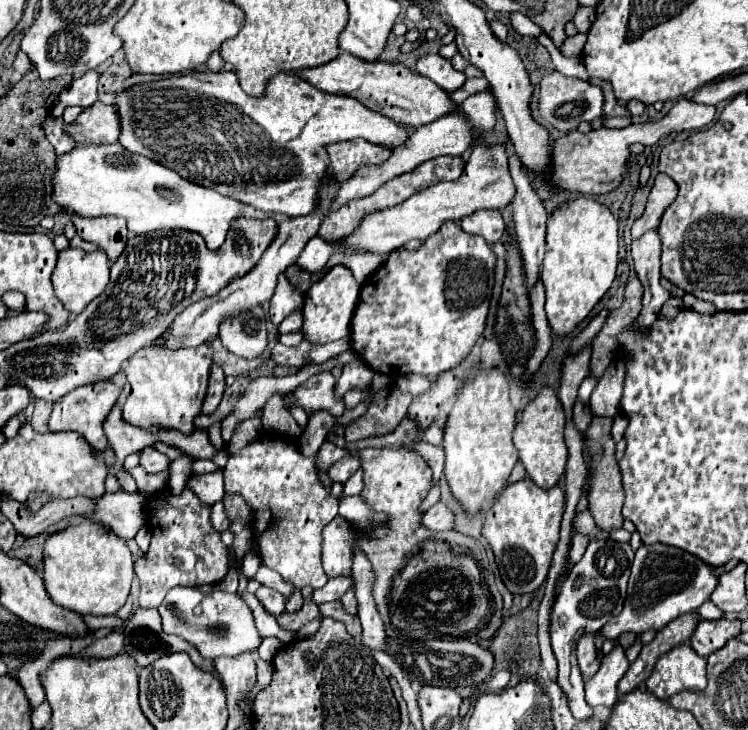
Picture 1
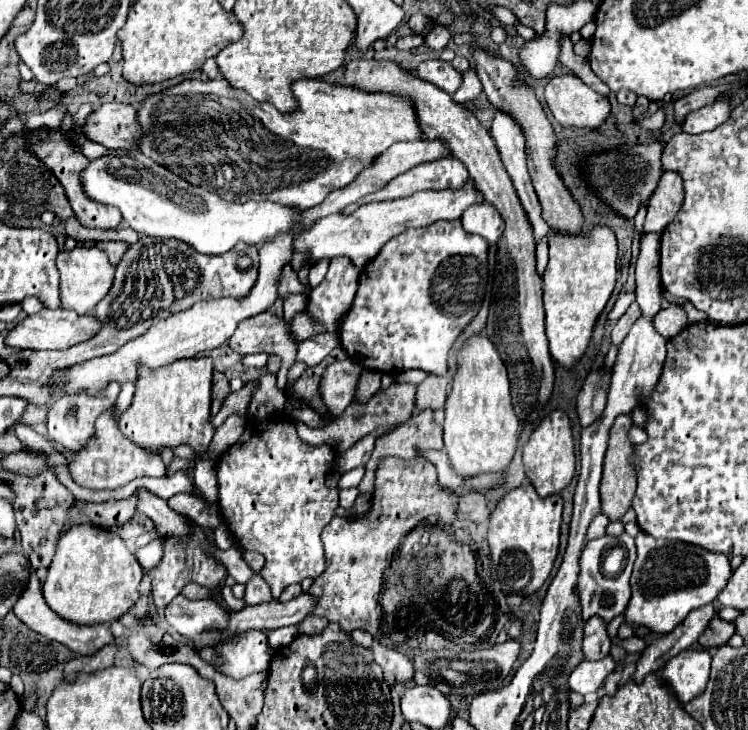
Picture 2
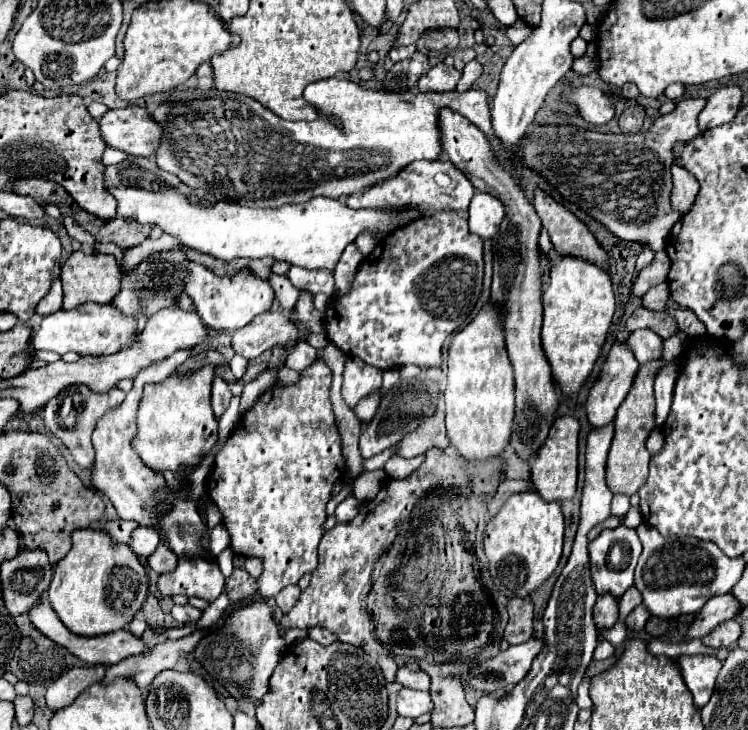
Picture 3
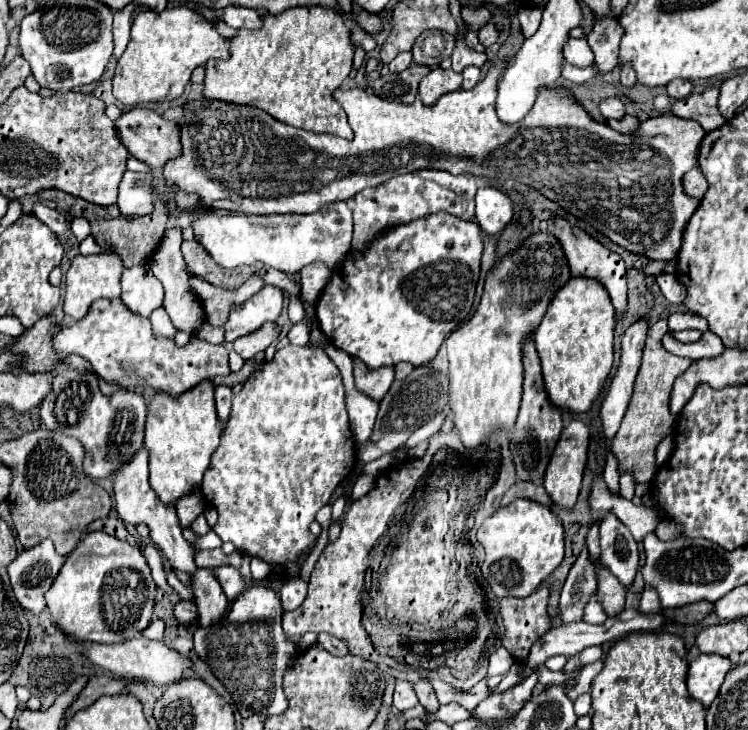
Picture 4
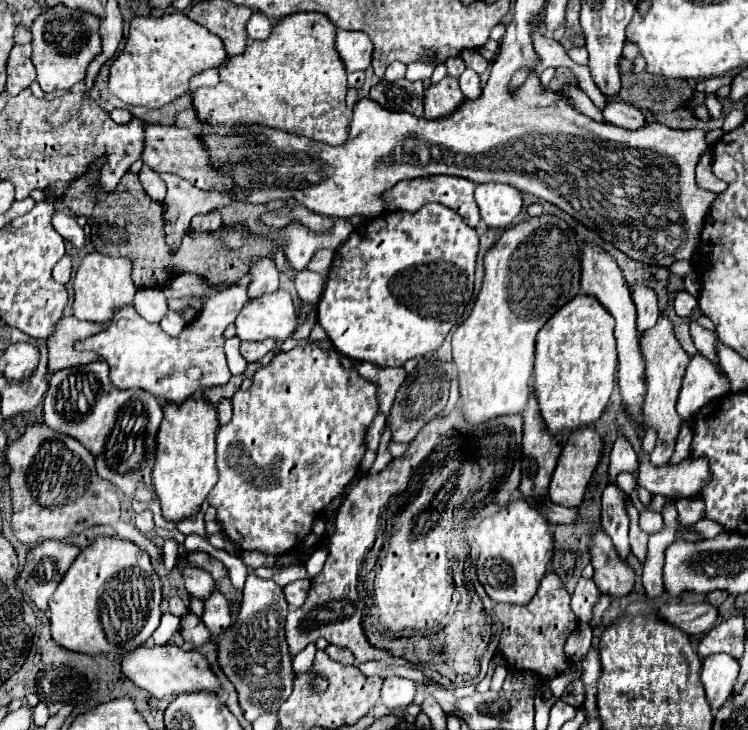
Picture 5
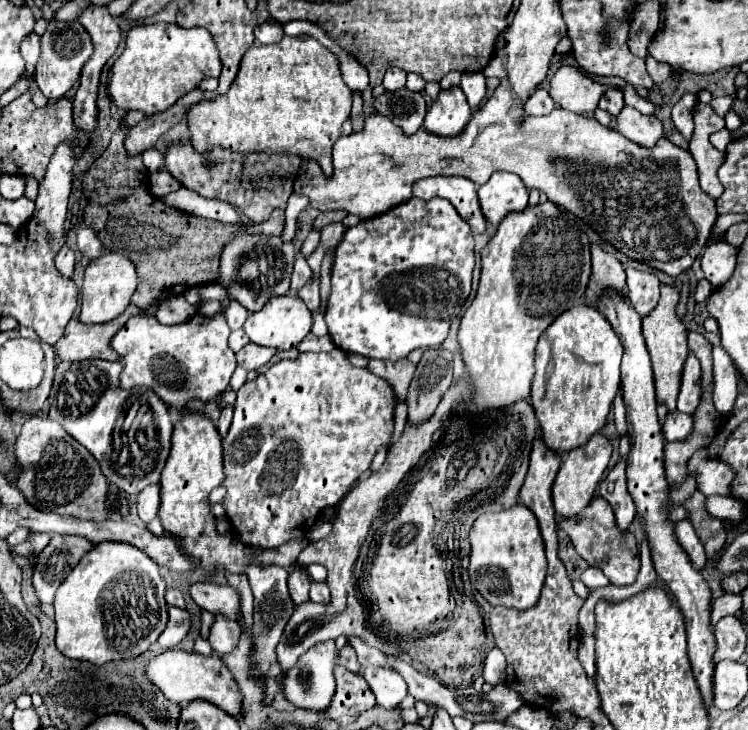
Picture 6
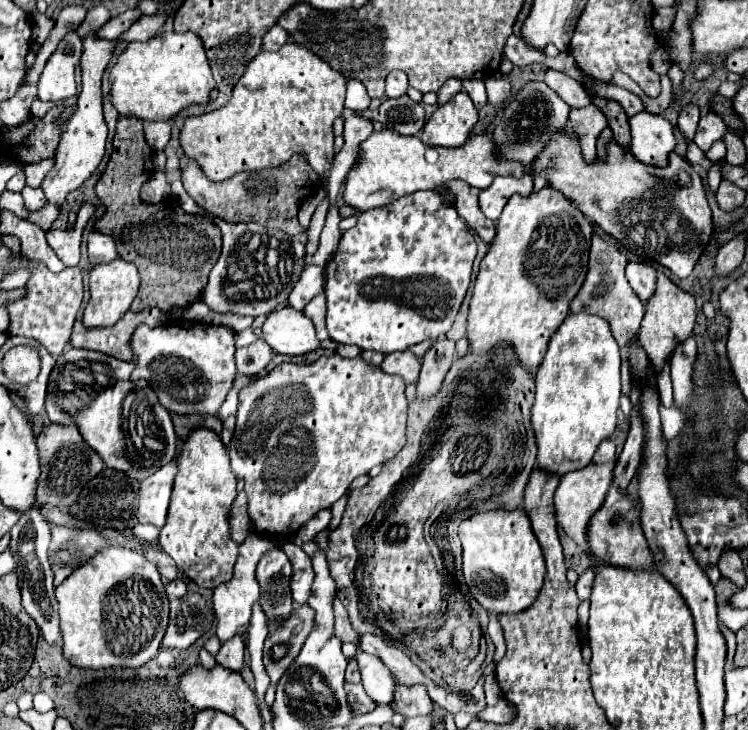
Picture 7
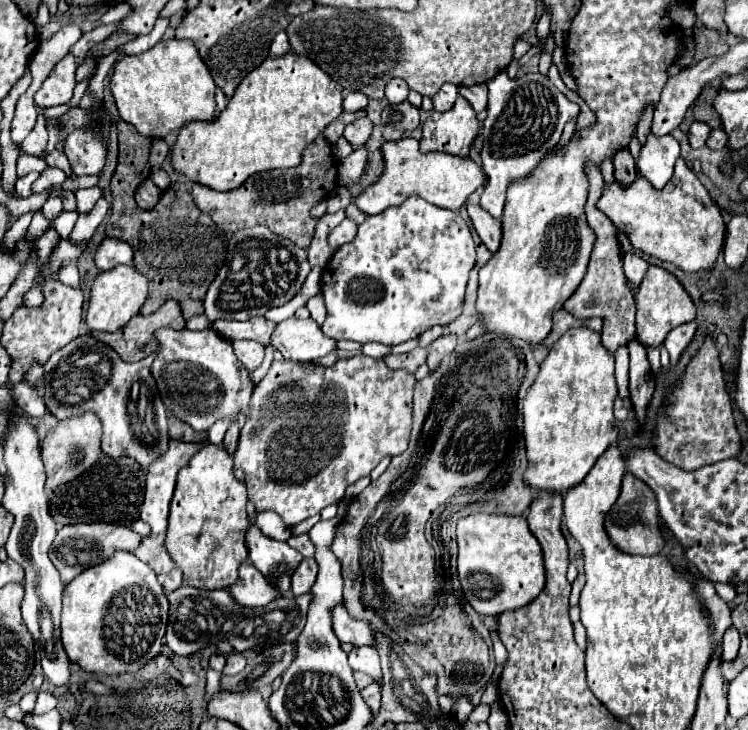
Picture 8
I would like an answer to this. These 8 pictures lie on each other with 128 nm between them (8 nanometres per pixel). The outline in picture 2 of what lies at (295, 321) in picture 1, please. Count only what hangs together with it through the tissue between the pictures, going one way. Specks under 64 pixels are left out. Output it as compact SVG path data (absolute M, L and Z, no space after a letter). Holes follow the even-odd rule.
M288 294L284 298L284 318L290 322L292 316L306 308L306 296L304 294Z

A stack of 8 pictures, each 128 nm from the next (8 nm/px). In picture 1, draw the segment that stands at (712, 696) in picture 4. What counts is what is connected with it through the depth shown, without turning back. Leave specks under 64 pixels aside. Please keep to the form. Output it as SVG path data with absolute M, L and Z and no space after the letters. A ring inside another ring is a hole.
M688 644L672 648L662 656L652 676L646 680L646 690L660 700L668 700L684 690L698 692L702 688L706 688L706 658L698 656Z

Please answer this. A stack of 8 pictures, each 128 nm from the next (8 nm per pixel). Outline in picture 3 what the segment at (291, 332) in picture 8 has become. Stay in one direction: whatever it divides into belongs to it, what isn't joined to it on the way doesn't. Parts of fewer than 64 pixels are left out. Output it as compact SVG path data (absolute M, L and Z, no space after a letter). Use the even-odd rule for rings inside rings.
M176 248L164 254L162 258L162 270L152 270L152 260L142 262L134 272L122 276L122 290L114 298L114 306L122 312L136 316L140 310L144 310L148 316L152 316L156 310L174 306L174 296L178 296L180 290L186 290L188 296L194 300L200 318L218 332L236 332L250 324L250 320L258 314L264 314L272 308L274 302L274 290L266 280L260 280L252 276L250 272L238 272L232 278L218 278L214 272L200 264L190 264L184 254Z

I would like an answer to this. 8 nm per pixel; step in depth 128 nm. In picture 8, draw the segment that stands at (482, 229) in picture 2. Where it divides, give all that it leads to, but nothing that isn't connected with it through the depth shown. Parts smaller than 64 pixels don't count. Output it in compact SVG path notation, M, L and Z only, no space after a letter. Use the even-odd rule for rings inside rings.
M506 72L494 76L488 82L488 116L482 124L482 168L488 178L480 206L488 210L494 218L502 216L504 202L506 202L506 188L508 182L520 176L526 176L542 156L552 150L562 136L562 128L568 118L580 112L580 106L570 102L552 82L548 76L524 74L520 78L508 78Z

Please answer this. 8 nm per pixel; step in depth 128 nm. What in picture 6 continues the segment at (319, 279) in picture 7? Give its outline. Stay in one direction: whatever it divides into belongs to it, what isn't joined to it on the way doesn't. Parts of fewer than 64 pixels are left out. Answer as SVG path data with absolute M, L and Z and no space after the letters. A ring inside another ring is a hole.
M298 254L296 264L294 264L294 274L292 274L292 292L298 294L298 290L304 288L304 284L308 284L312 278L314 278L314 274L312 274L310 266L306 264L306 258L302 254Z

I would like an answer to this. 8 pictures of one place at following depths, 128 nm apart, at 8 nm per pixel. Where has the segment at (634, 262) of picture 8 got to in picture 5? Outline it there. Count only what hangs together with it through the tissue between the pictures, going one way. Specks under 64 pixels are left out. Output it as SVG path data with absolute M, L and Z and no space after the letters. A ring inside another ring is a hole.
M630 284L630 292L638 310L638 330L644 332L658 320L658 294L648 284Z

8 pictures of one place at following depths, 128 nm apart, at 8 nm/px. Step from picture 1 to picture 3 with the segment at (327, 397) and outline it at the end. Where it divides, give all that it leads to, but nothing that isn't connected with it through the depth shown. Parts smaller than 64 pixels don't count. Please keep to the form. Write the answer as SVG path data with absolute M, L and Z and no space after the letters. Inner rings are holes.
M348 358L344 368L342 396L350 408L354 408L362 398L378 392L382 388L382 370L364 364L358 358Z

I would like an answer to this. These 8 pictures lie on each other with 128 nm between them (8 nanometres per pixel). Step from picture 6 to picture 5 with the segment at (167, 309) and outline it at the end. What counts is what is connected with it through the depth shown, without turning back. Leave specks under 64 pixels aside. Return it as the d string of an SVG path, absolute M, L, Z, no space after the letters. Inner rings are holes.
M168 310L166 316L160 320L160 326L162 326L168 334L176 336L176 334L184 328L184 316L182 316L182 312L172 312L172 310Z

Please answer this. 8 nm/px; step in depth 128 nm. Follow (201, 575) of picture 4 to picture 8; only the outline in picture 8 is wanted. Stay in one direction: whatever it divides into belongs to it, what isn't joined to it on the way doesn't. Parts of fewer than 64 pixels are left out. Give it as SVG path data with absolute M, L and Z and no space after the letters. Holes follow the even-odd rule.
M232 652L226 660L226 668L224 668L224 674L240 674L246 666L246 658L238 652Z

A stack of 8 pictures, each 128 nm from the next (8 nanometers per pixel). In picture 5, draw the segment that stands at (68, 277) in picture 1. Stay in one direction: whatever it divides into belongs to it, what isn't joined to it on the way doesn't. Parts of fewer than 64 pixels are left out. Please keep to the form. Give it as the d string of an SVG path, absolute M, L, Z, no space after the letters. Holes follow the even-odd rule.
M90 252L74 276L74 316L88 322L108 322L118 308L130 306L136 294L132 282L132 262L128 258L112 258L100 252Z

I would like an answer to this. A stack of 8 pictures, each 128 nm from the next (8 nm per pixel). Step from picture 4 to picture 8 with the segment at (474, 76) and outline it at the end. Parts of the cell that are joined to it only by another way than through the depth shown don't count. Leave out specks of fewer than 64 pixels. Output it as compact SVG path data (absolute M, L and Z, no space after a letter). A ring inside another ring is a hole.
M478 84L474 88L458 88L458 92L472 104L476 112L482 112L486 108L486 84Z

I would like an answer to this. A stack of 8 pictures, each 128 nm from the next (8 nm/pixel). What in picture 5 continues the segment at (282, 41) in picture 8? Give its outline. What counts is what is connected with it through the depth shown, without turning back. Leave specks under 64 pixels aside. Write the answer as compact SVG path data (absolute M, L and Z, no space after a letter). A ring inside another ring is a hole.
M252 14L246 30L250 40L266 40L272 34L272 22L264 14Z

